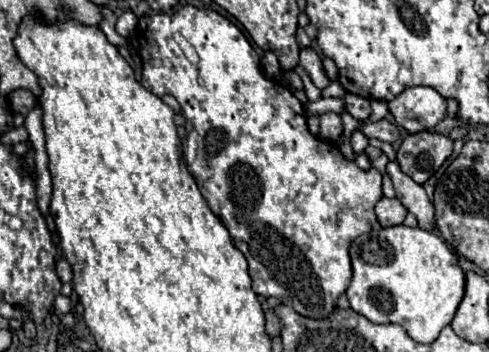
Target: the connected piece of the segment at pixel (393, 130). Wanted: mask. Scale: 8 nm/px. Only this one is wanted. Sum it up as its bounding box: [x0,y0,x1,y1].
[361,119,399,143]

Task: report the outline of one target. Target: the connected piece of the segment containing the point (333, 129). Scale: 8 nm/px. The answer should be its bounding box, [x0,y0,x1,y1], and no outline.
[319,113,343,141]

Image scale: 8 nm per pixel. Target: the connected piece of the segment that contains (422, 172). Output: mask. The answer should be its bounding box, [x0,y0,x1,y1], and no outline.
[397,131,453,185]

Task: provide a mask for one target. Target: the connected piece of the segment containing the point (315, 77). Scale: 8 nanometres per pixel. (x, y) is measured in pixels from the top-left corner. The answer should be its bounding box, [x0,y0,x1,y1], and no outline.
[299,47,329,89]

